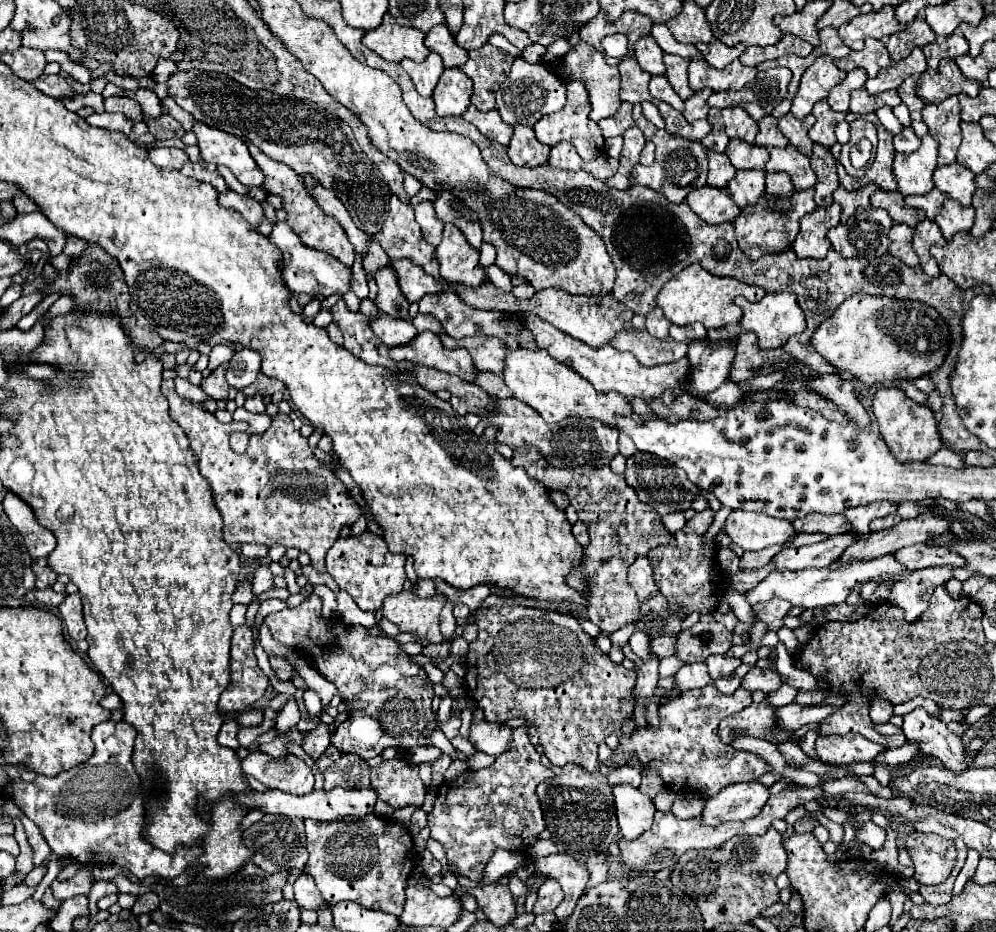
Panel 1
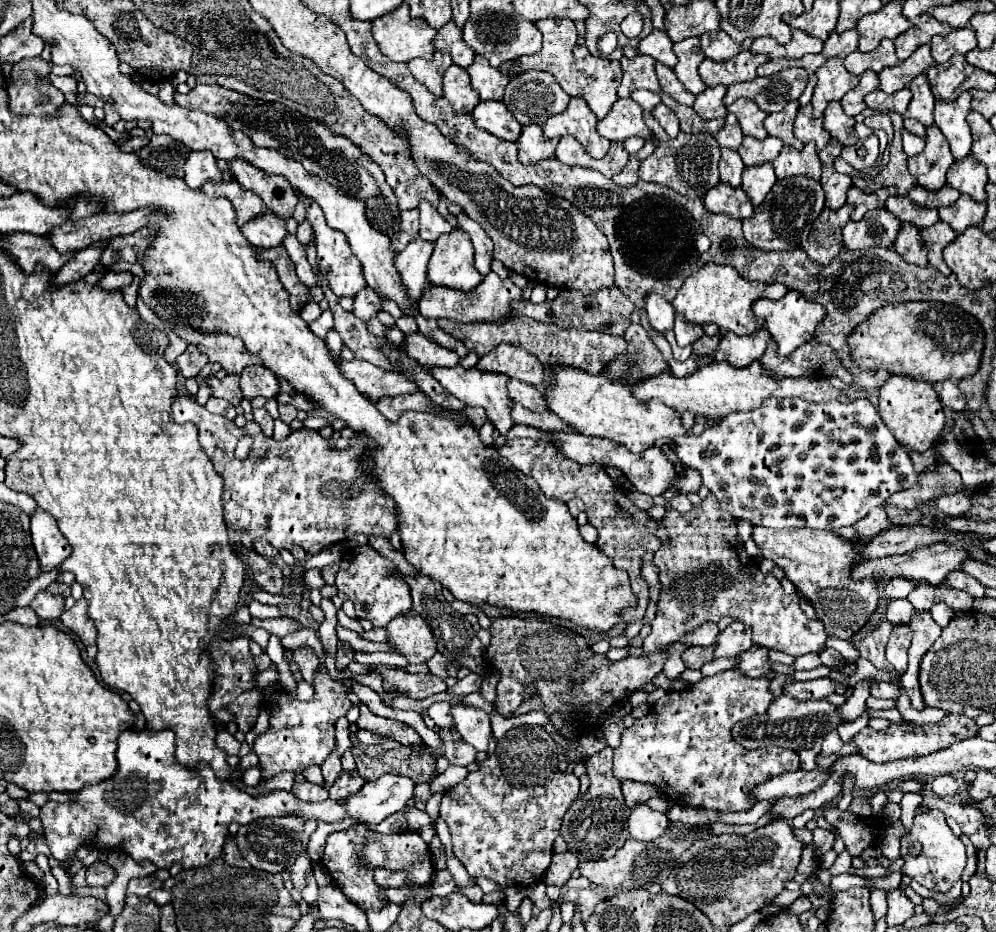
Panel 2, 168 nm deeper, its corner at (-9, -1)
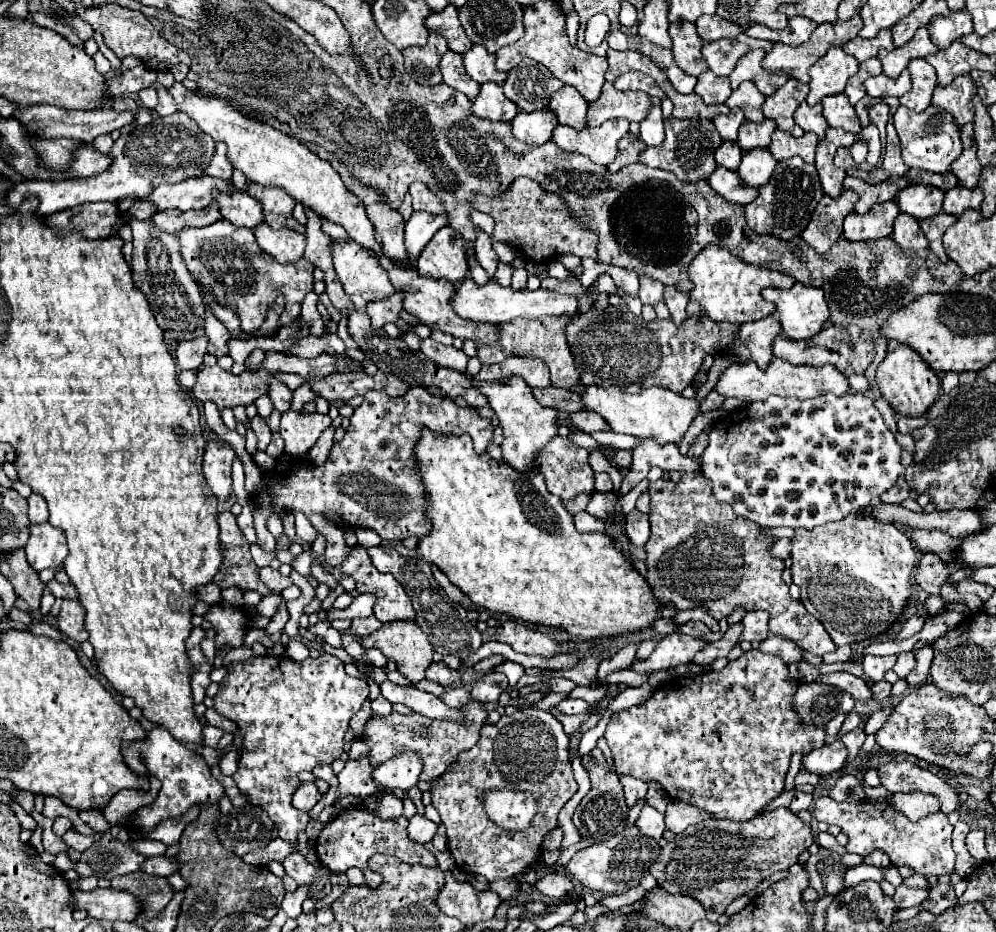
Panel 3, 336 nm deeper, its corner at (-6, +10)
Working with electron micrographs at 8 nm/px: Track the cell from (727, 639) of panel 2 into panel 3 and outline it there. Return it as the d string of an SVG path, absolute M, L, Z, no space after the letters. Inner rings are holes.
M749 611L743 617L743 635L741 641L761 643L769 635L769 613L767 611Z

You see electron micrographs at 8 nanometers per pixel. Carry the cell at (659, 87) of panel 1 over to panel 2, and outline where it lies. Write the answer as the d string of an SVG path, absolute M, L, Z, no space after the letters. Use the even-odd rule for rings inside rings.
M656 62L656 76L658 76L660 88L662 88L670 98L674 98L676 102L680 102L680 104L684 104L684 106L692 106L692 104L694 104L694 96L684 90L684 86L680 84L680 80L676 78L676 74L674 74L672 68Z

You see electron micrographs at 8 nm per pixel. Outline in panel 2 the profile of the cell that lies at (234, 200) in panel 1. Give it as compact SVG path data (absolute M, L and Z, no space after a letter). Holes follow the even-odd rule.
M264 212L262 216L254 216L242 228L244 238L256 248L274 248L282 244L282 238L288 234L286 224L280 216L272 212Z

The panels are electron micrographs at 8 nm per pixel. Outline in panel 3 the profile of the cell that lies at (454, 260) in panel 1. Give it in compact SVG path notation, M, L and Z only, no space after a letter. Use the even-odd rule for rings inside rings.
M449 225L439 229L421 251L421 257L417 259L417 273L421 273L421 277L443 277L451 283L463 281L469 273L469 267L461 233Z

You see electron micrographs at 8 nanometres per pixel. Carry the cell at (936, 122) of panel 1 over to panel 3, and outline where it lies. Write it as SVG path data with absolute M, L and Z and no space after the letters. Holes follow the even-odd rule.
M959 75L945 87L937 85L933 91L931 103L949 111L955 117L957 125L963 127L965 123L973 121L973 115L975 115L973 97L975 95L977 95L977 87L973 79L969 75Z

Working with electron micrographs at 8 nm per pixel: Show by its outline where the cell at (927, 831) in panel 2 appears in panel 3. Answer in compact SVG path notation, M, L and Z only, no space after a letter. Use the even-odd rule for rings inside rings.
M819 797L815 801L813 811L817 821L825 821L829 825L839 825L843 833L849 837L845 845L847 853L857 853L861 857L883 851L889 855L895 867L909 865L915 873L925 877L929 875L951 875L955 865L955 853L951 847L951 823L947 821L945 813L931 813L917 823L911 823L901 811L893 809L889 803L871 803L871 801L857 801L857 803L837 803L831 797Z

